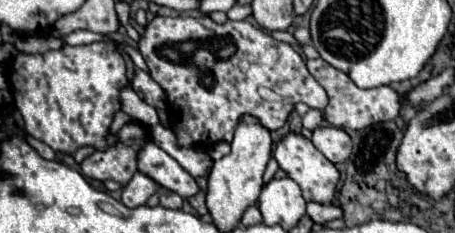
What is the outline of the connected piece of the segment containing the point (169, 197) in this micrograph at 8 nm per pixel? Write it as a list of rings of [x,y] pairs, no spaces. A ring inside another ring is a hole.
[[[164,187],[158,189],[158,197],[160,197],[160,205],[162,207],[170,207],[170,209],[180,209],[182,201],[184,201],[178,193],[174,193],[170,189],[164,189]]]

